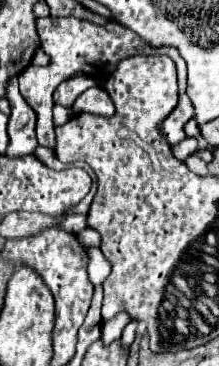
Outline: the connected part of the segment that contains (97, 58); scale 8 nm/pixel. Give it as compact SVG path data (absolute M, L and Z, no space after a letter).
M37 18L37 34L41 38L41 48L51 56L49 66L27 66L19 74L19 90L27 104L35 110L37 114L37 136L39 136L39 146L45 146L49 150L55 150L57 140L55 140L55 126L53 126L53 92L55 88L71 78L73 74L87 74L97 78L99 82L105 82L113 72L115 66L119 64L121 58L129 58L135 54L167 54L173 58L177 71L177 83L179 90L179 100L177 108L165 118L163 122L163 136L171 144L179 144L185 138L183 126L187 120L193 118L193 106L191 100L185 94L187 88L187 70L185 70L185 60L173 46L159 46L153 48L147 42L143 42L133 30L127 30L125 26L117 22L107 22L105 26L97 26L79 18Z

